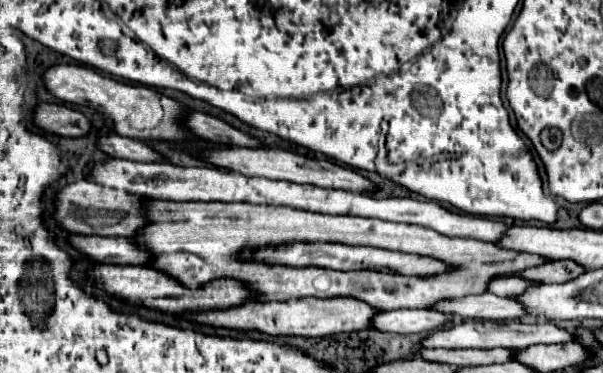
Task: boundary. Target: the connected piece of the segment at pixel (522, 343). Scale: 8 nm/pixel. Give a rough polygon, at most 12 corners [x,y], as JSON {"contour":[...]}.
{"contour":[[464,321],[436,329],[420,347],[524,349],[566,343],[550,321]]}

